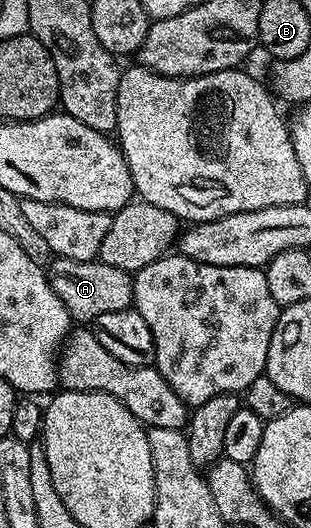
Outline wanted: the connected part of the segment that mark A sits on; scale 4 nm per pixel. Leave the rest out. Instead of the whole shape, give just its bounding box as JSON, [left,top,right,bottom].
[49,257,134,324]

